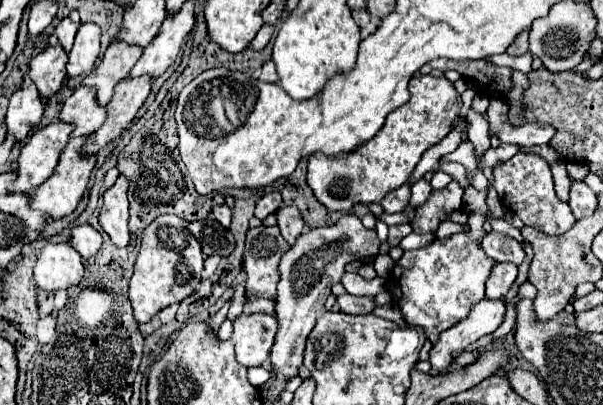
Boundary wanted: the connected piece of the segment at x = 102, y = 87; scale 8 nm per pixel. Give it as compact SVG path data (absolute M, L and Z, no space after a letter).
M112 41L106 49L100 65L82 79L82 85L96 89L96 103L106 105L114 93L114 85L122 81L136 65L142 51L124 41Z

